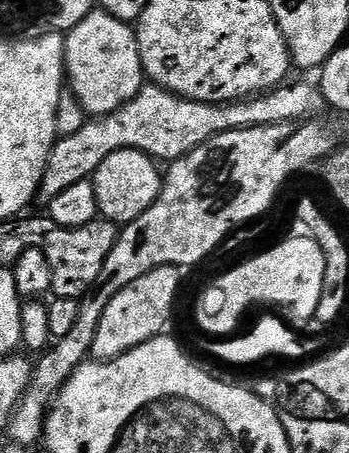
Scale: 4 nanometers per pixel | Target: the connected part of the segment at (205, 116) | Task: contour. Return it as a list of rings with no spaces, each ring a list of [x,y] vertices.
[[[292,84],[275,88],[248,102],[232,104],[196,104],[193,100],[182,100],[165,88],[142,87],[141,93],[119,110],[86,119],[85,125],[75,130],[75,134],[58,139],[49,155],[49,167],[45,169],[36,199],[42,200],[42,205],[49,205],[58,194],[63,194],[63,190],[75,186],[75,182],[90,179],[103,158],[115,154],[115,150],[134,148],[158,162],[172,162],[224,132],[313,118],[320,113],[317,112],[320,108],[326,107],[325,97],[314,85],[312,88],[309,84]]]

